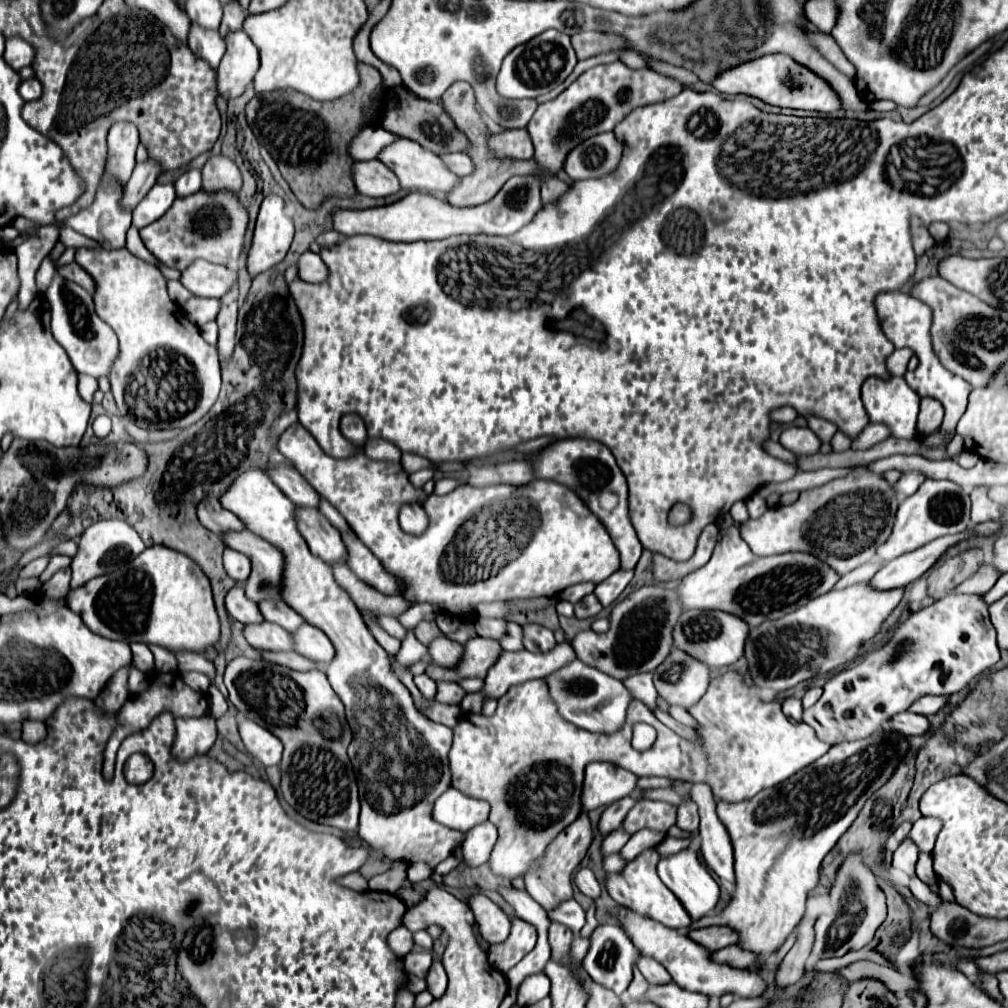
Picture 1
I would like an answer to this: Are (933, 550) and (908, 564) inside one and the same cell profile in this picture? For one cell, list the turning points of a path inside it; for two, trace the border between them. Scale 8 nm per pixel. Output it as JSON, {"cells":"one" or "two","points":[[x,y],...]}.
{"cells":"one","points":[[910,563]]}

